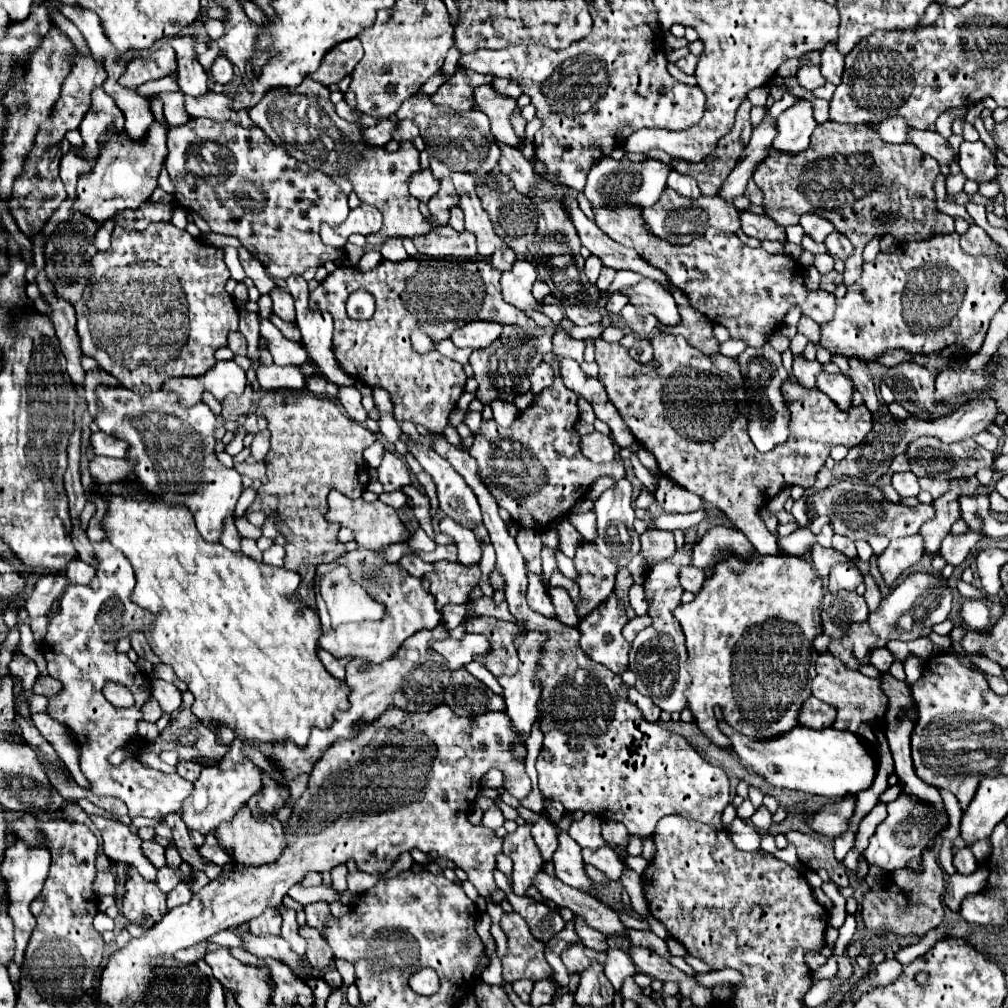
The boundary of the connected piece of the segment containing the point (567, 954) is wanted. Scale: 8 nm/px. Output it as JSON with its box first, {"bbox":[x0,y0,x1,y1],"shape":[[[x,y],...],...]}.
{"bbox":[564,943,606,975],"shape":[[[574,943],[570,945],[566,951],[564,951],[564,965],[568,969],[568,975],[574,975],[574,973],[582,973],[584,969],[590,967],[592,961],[598,961],[598,963],[606,963],[606,953],[596,953],[592,949],[586,949],[582,943]]]}

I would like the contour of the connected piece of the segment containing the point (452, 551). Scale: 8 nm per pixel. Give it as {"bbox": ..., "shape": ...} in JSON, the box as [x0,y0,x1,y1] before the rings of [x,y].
{"bbox":[415,542,457,562],"shape":[[[455,542],[452,545],[437,544],[432,552],[415,552],[422,560],[426,562],[435,562],[440,560],[457,561],[457,545]]]}

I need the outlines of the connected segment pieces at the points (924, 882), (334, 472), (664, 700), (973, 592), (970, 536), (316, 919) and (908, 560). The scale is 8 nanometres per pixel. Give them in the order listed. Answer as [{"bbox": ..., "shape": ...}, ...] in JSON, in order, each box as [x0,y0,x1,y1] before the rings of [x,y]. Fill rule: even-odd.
[{"bbox":[862,849,946,937],"shape":[[[932,849],[924,853],[924,871],[914,873],[910,869],[888,873],[890,879],[880,891],[868,891],[862,903],[862,917],[868,929],[884,929],[898,935],[918,935],[924,937],[930,929],[936,929],[942,923],[944,907],[942,895],[946,889],[946,879],[940,863]]]},{"bbox":[248,393,378,579],"shape":[[[266,393],[256,409],[258,417],[268,419],[268,431],[270,431],[270,451],[266,455],[266,475],[268,481],[256,491],[256,499],[250,505],[248,511],[272,511],[278,515],[278,531],[288,539],[286,549],[286,559],[284,567],[298,571],[304,579],[310,577],[320,563],[330,563],[336,561],[344,553],[344,545],[338,545],[338,529],[340,523],[326,521],[328,513],[328,503],[326,495],[336,489],[344,493],[350,499],[358,499],[366,485],[368,485],[368,463],[364,461],[362,453],[368,445],[372,445],[378,437],[376,433],[368,431],[354,419],[346,417],[334,401],[326,401],[322,397],[314,395],[290,395],[290,393]]]},{"bbox":[630,539,696,713],"shape":[[[690,539],[688,545],[678,549],[672,557],[660,561],[654,565],[654,571],[648,573],[644,581],[646,599],[652,599],[648,605],[648,615],[652,617],[652,625],[642,631],[630,649],[630,669],[636,673],[636,689],[650,697],[654,705],[658,705],[662,711],[668,713],[680,713],[686,707],[684,691],[690,685],[690,673],[686,669],[686,645],[684,645],[684,633],[680,625],[676,623],[672,611],[680,605],[680,597],[684,593],[684,587],[680,585],[680,569],[692,565],[692,545],[696,539]]]},{"bbox":[958,579,988,599],"shape":[[[958,579],[958,591],[960,591],[960,595],[966,597],[966,599],[988,599],[988,595],[986,595],[982,589],[978,589],[978,587],[974,587],[974,585],[968,585],[968,583],[964,583],[962,579]]]},{"bbox":[940,531,982,567],"shape":[[[966,531],[964,535],[948,535],[942,541],[940,555],[944,555],[950,565],[958,567],[968,557],[968,553],[974,549],[978,539],[982,539],[982,533],[978,531]]]},{"bbox":[304,901,330,935],"shape":[[[318,901],[318,903],[310,903],[304,907],[306,913],[306,923],[314,929],[318,929],[324,935],[324,921],[326,921],[326,913],[330,913],[330,907],[326,901]]]},{"bbox":[878,535,922,587],"shape":[[[914,535],[890,541],[888,549],[882,555],[878,555],[878,569],[882,573],[884,585],[892,587],[894,581],[920,559],[922,559],[922,537]]]}]

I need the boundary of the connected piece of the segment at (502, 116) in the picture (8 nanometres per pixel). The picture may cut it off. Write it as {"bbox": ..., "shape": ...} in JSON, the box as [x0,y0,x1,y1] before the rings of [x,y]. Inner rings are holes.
{"bbox":[474,85,518,147],"shape":[[[480,85],[474,89],[476,105],[482,113],[488,115],[492,135],[500,141],[506,141],[508,145],[518,147],[518,137],[510,125],[510,113],[516,107],[516,101],[506,95],[498,95],[498,91],[492,85]]]}

